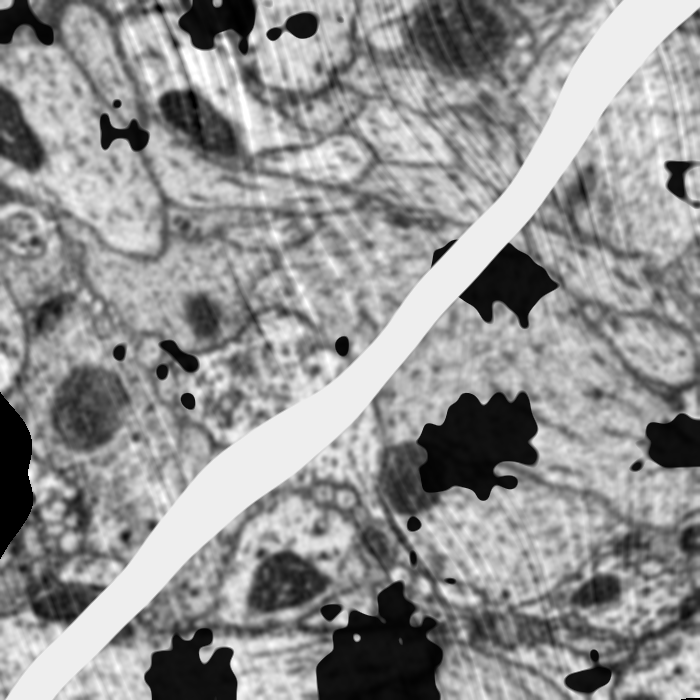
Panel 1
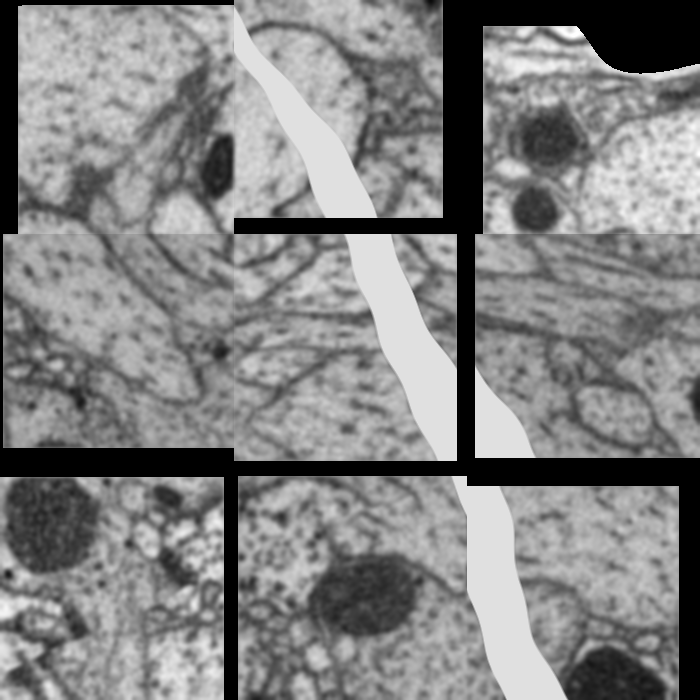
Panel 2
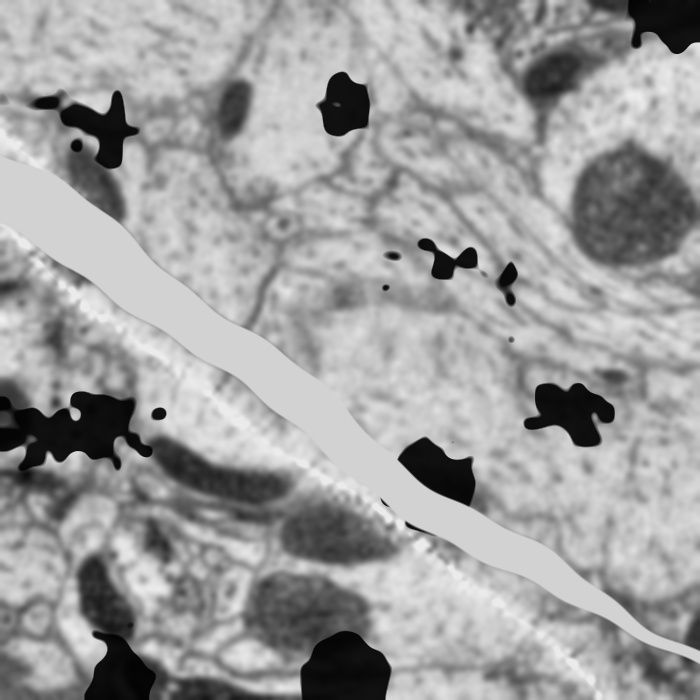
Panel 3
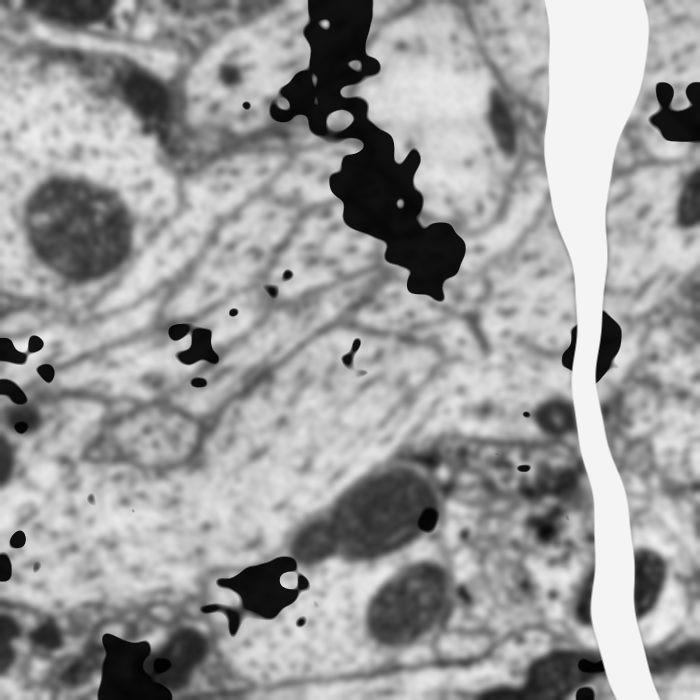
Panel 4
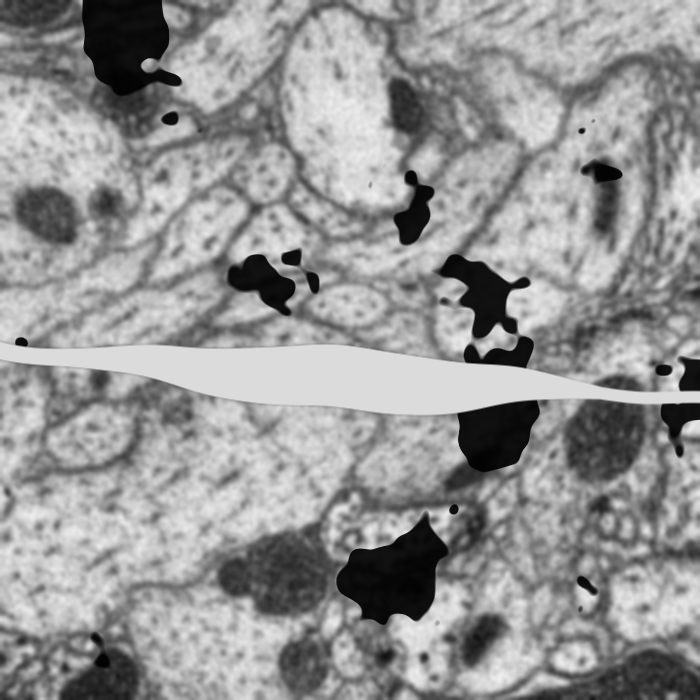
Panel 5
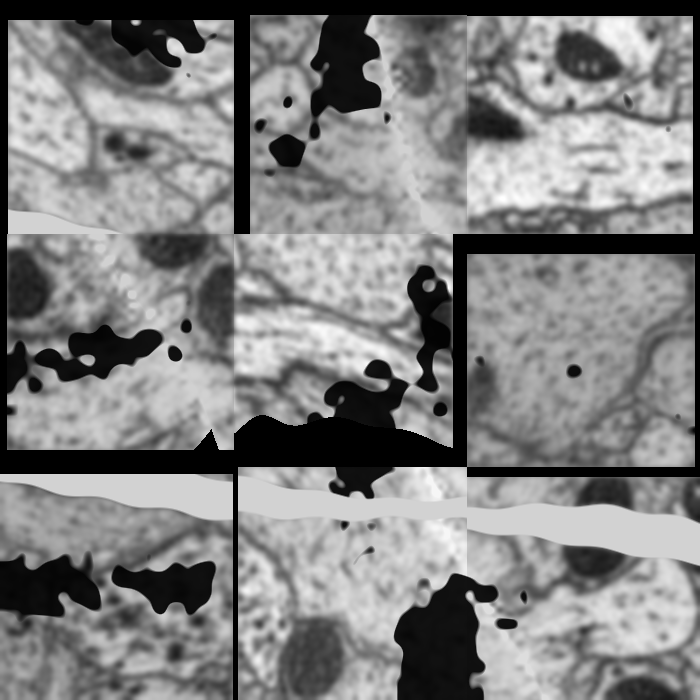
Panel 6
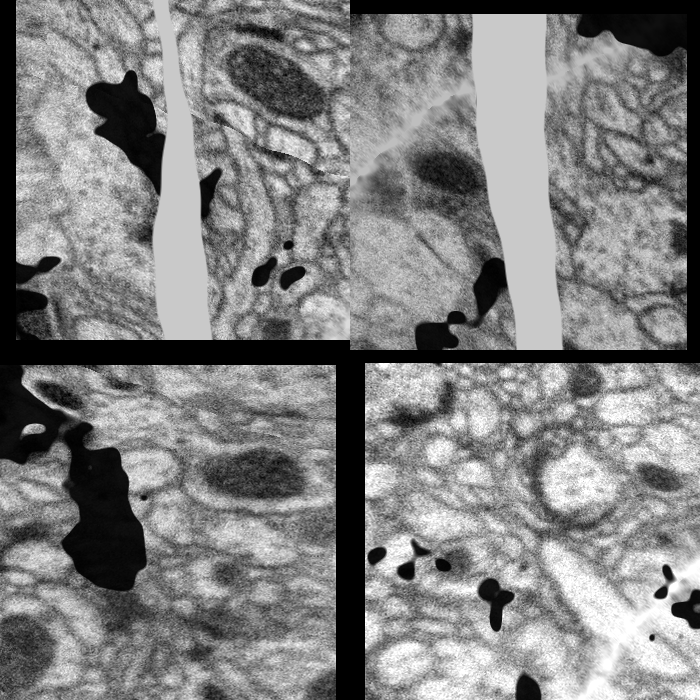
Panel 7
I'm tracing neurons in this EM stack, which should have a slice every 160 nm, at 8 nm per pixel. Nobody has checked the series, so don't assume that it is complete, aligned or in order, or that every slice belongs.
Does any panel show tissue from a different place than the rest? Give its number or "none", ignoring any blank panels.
7

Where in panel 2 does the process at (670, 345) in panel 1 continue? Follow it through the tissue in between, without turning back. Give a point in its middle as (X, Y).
(620, 416)

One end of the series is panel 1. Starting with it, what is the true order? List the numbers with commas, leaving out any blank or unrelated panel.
1, 6, 2, 5, 4, 3

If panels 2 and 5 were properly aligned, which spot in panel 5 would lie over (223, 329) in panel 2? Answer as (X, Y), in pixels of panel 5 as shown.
(413, 270)

